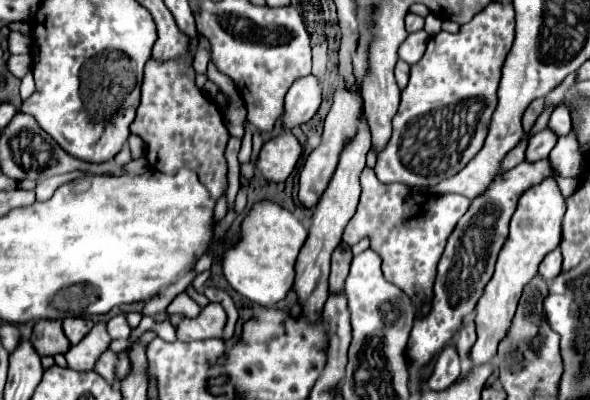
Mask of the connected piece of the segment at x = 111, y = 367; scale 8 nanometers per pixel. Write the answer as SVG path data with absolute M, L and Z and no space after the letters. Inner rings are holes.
M108 350L108 352L104 352L104 354L100 356L100 362L96 364L96 372L98 372L104 380L108 380L108 382L112 382L114 376L116 376L116 360L118 360L118 354L112 352L112 350Z

